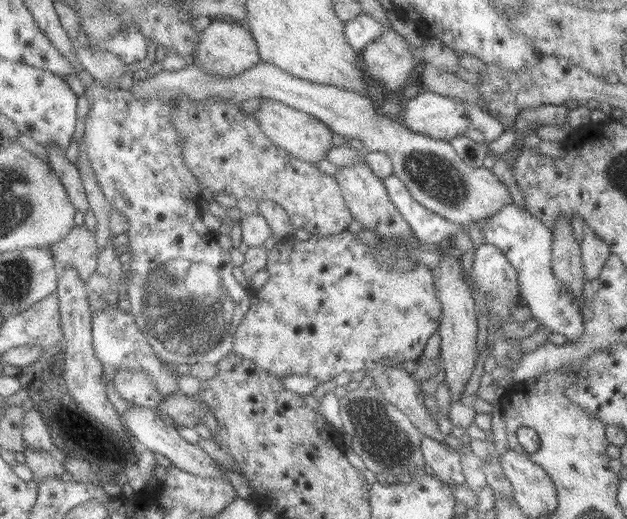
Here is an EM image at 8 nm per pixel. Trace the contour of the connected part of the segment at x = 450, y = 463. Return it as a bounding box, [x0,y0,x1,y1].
[422,436,466,486]

